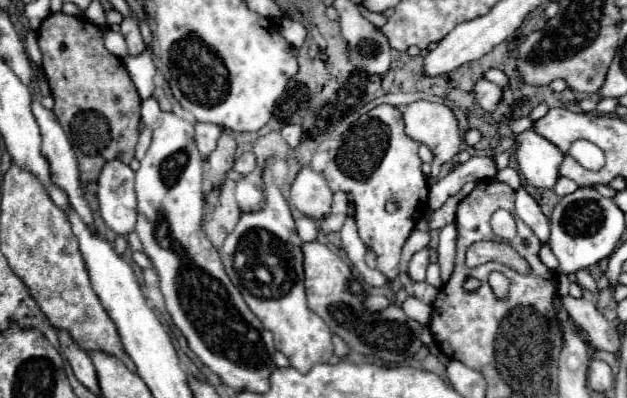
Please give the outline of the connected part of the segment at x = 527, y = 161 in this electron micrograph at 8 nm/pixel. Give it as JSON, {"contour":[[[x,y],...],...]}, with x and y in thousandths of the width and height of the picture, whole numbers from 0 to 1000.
{"contour":[[[852,327],[826,337],[823,352],[829,432],[836,437],[842,462],[855,472],[880,472],[893,447],[890,422],[893,407],[900,407],[900,382]]]}

